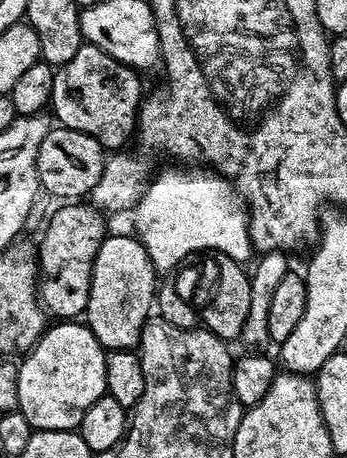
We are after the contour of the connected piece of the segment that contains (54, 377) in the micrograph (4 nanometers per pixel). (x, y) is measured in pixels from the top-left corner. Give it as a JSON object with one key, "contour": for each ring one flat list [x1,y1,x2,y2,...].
{"contour":[[58,322,53,326,47,327,43,331,42,337,34,343,33,348,25,353,26,356,20,360,18,364,18,373,20,374,20,402,18,403,18,411,24,414,24,418,28,418,31,429,34,430,64,430,65,432,77,429,81,425,84,414,88,410,88,406,92,406,92,402,96,402,102,396,106,395,106,354,107,349,102,347,100,341,94,337,92,330,86,327,82,322]]}

